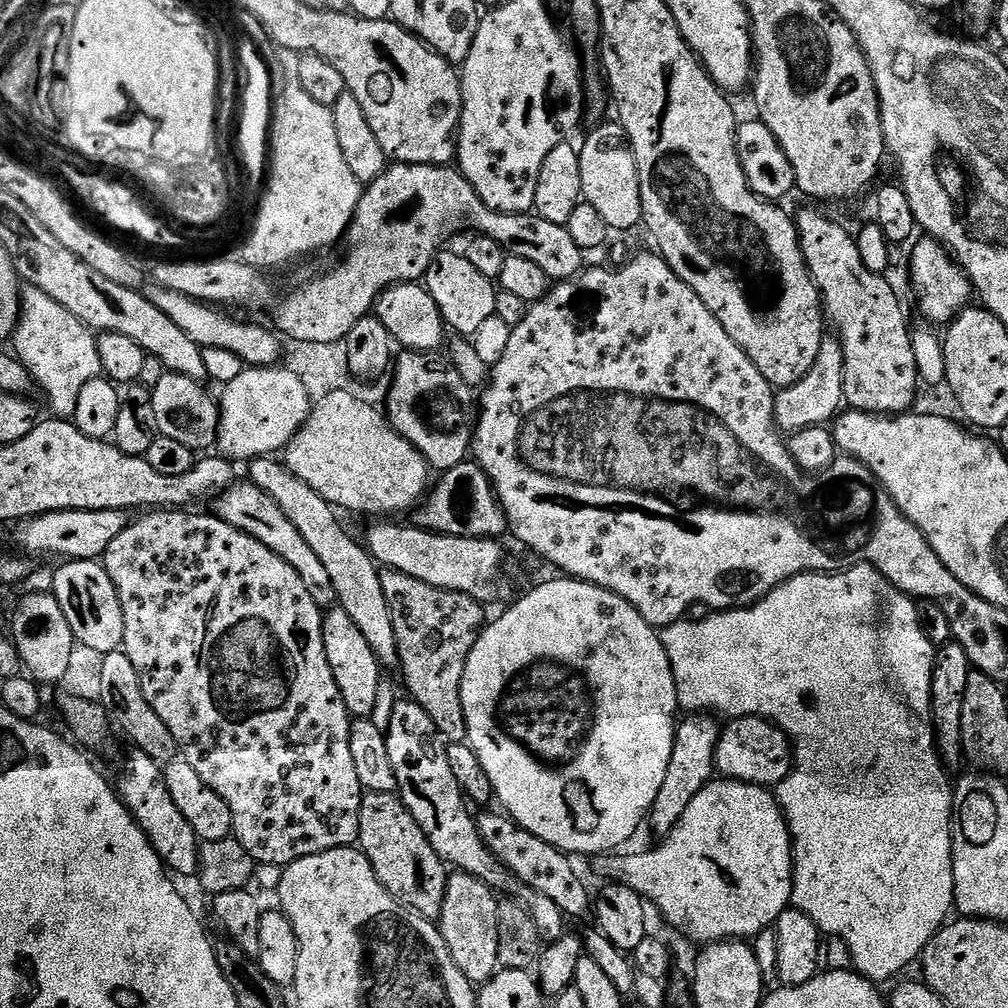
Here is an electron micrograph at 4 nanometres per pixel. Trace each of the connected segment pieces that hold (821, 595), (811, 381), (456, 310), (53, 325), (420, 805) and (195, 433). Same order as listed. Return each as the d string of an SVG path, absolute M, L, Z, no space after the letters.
M855 564L853 568L845 568L842 572L803 572L793 580L784 581L748 608L716 610L704 620L678 620L660 632L660 641L670 658L677 705L683 711L685 708L685 713L719 714L727 718L763 716L788 735L794 753L792 771L778 785L774 795L780 801L780 808L788 819L788 829L792 834L794 907L808 915L825 937L837 936L852 955L851 967L873 982L888 980L898 975L903 968L910 967L915 960L917 963L923 957L926 946L953 915L956 902L952 861L954 784L948 781L949 769L936 747L936 729L932 719L932 671L936 665L938 648L924 633L917 601L899 592L870 564Z
M826 338L818 350L814 366L806 375L796 384L776 392L776 427L781 433L791 434L803 428L827 425L841 411L840 404L844 403L844 346L839 339Z
M441 250L428 268L426 287L440 311L445 325L464 338L475 337L475 332L496 315L497 285L481 274L467 258L467 255Z
M31 286L25 287L22 292L22 311L20 313L20 323L16 326L16 331L10 337L10 344L13 344L14 355L17 360L26 366L26 370L31 374L37 389L44 391L44 396L48 399L48 408L53 417L71 418L74 414L74 406L78 406L78 394L86 382L102 375L102 358L98 358L97 333L87 328L81 320L74 318L66 306L58 306L50 294L42 294L42 290Z
M411 698L399 699L393 709L386 735L398 794L441 860L457 871L476 876L492 888L493 892L523 902L537 923L544 942L563 938L566 934L566 915L563 910L553 900L546 898L546 895L527 888L482 842L464 789L458 784L450 765L447 743L426 710Z
M165 371L158 386L150 389L154 406L156 431L166 438L175 438L182 446L190 446L192 451L200 454L217 443L220 434L220 406L215 395L204 389L199 380L191 380L177 372Z

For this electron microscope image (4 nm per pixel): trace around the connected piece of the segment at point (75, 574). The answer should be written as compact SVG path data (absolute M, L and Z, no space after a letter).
M69 560L61 565L52 580L50 591L62 614L66 614L66 622L70 622L73 637L81 645L100 653L117 651L124 642L122 606L118 590L110 574L106 574L103 563L94 560Z

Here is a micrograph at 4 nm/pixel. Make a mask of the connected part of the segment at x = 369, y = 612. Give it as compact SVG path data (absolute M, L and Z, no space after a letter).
M257 458L247 468L252 475L249 476L251 483L258 485L278 502L278 506L282 506L282 514L286 514L286 518L290 518L290 522L298 526L302 538L306 538L306 543L314 549L314 554L318 554L318 562L326 566L334 582L339 608L346 610L346 614L354 618L358 630L362 630L366 642L370 642L370 650L374 650L381 665L385 669L399 669L400 655L394 618L390 602L386 602L386 594L382 590L381 569L372 559L371 552L340 525L340 520L336 517L339 516L337 509L325 502L318 490L310 490L310 486L306 486L306 482L298 478L298 474L291 472L287 464L276 458Z

